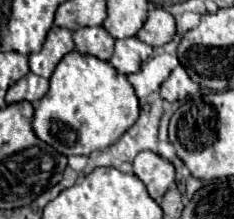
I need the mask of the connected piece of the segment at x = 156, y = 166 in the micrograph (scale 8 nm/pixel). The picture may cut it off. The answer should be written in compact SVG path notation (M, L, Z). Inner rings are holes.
M141 151L133 161L133 173L145 183L149 195L161 203L165 191L175 181L175 167L153 151Z

